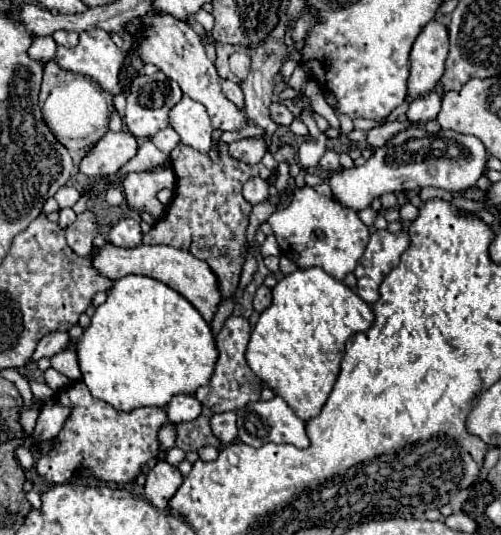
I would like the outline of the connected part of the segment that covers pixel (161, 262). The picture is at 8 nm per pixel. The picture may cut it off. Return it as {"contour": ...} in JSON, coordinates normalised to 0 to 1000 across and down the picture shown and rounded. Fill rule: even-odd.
{"contour":[[[210,456],[194,471],[194,479],[182,479],[182,486],[186,486],[190,501],[222,523],[238,523],[253,512],[281,512],[281,516],[321,523],[337,538],[365,550],[397,579],[397,587],[413,602],[425,598],[433,572],[441,568],[441,546],[437,546],[433,516],[425,512],[425,505],[417,501],[413,490],[389,482],[381,471],[353,467],[353,464],[341,464],[341,460],[289,460],[289,456],[281,456],[273,464],[230,464],[222,456]]]}

